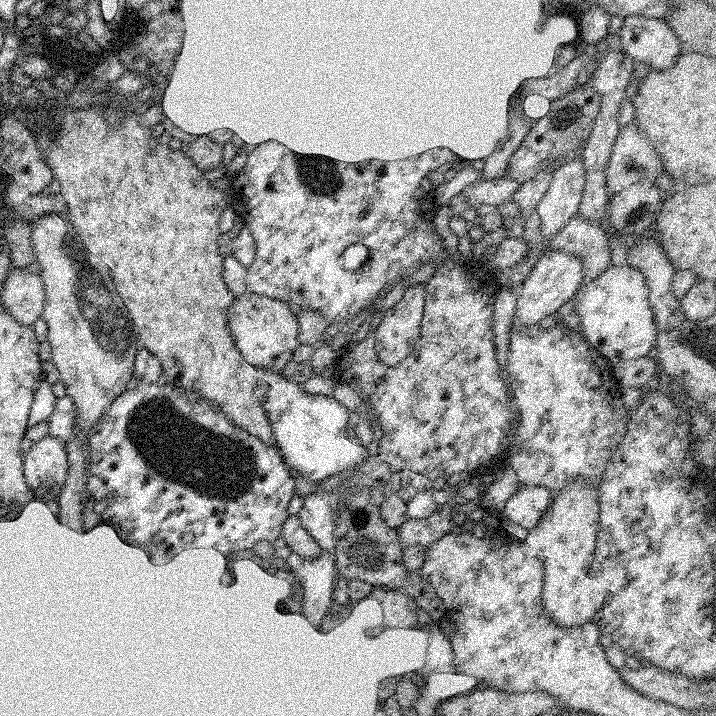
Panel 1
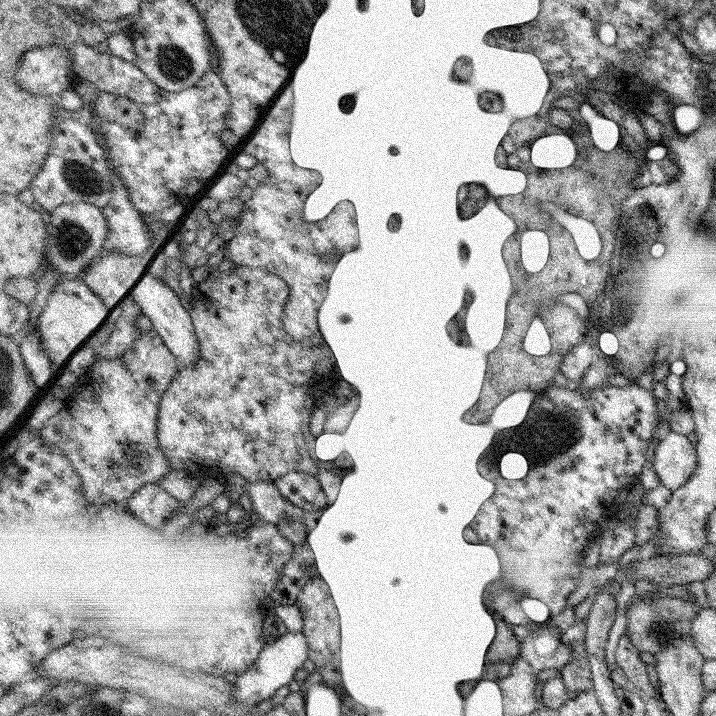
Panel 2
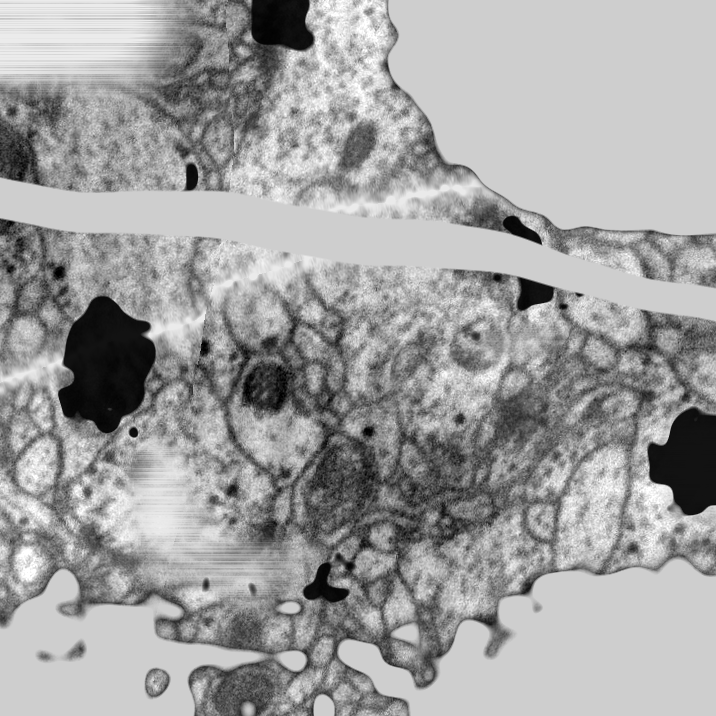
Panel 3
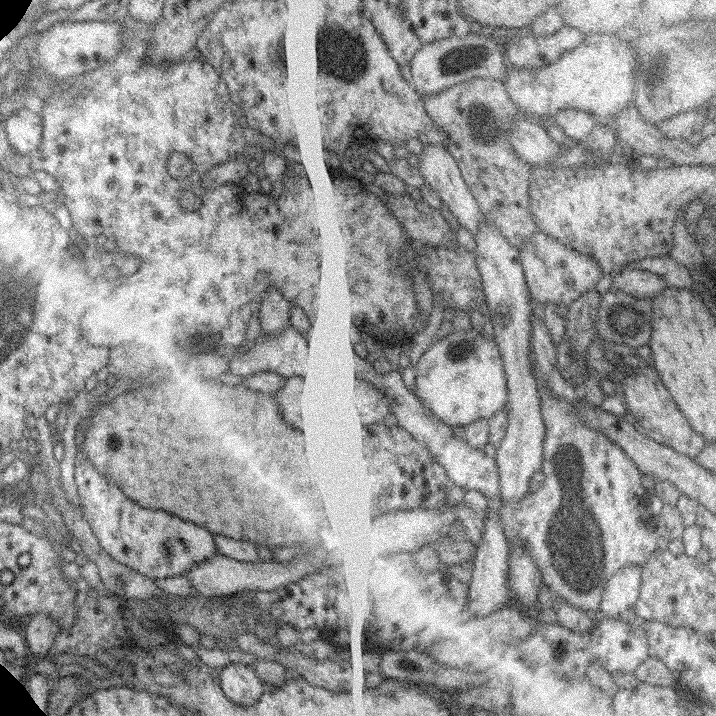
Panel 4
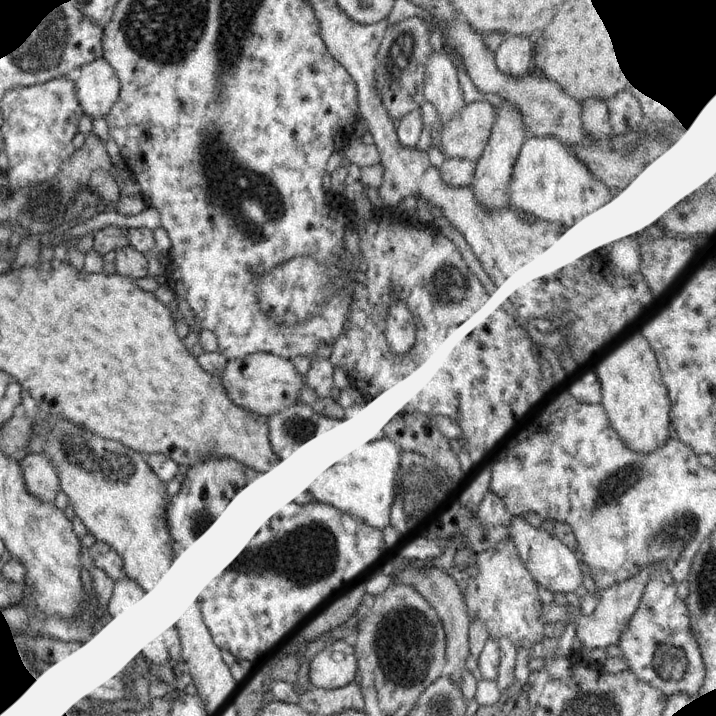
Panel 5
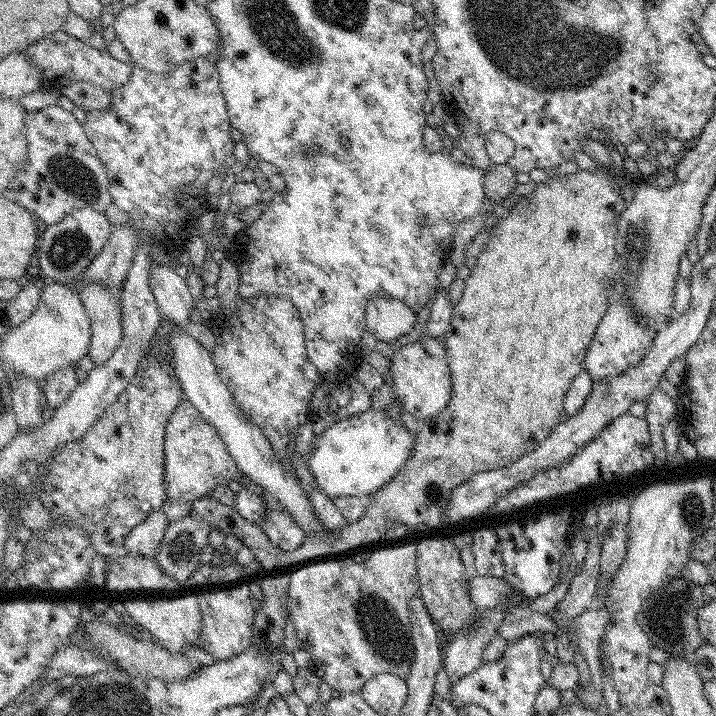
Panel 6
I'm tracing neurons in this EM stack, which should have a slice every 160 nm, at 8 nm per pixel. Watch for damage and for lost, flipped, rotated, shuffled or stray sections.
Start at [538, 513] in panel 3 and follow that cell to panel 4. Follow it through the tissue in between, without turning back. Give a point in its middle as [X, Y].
[640, 283]

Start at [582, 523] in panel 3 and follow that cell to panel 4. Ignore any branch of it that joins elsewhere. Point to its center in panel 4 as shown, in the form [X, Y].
[690, 356]

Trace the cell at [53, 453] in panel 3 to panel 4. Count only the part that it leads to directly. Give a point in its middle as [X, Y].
[242, 684]

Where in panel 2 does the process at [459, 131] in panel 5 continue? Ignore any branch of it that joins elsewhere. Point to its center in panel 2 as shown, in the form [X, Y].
[115, 278]

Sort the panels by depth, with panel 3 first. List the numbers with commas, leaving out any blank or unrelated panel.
3, 5, 1, 2, 6, 4

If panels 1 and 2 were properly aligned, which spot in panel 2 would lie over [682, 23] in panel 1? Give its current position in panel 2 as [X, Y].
[31, 39]

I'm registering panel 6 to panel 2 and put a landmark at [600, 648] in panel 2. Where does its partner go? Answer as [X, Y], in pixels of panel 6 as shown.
[600, 636]

